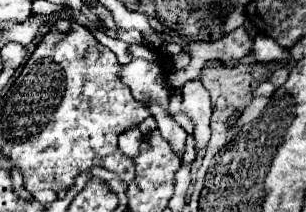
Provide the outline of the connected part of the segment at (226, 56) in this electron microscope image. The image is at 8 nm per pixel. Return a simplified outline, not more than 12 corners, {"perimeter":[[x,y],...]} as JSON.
{"perimeter":[[245,27],[217,41],[189,41],[190,64],[169,71],[167,81],[180,89],[197,79],[205,61],[227,65],[251,51]]}

